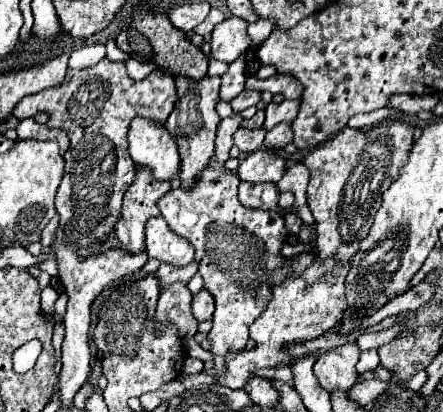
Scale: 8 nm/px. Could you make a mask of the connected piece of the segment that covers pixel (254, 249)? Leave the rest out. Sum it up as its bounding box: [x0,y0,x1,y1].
[158,168,316,358]

